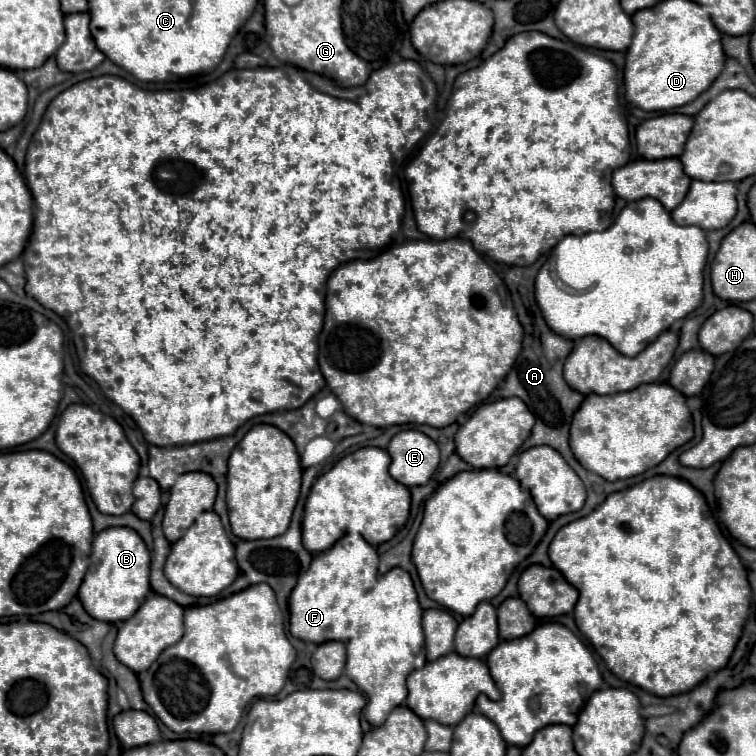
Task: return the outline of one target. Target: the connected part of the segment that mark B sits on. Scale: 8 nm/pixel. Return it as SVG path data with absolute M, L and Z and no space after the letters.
M106 528L94 536L90 562L92 566L88 568L78 590L78 598L84 610L92 618L110 624L134 616L150 592L150 552L144 540L132 528Z

